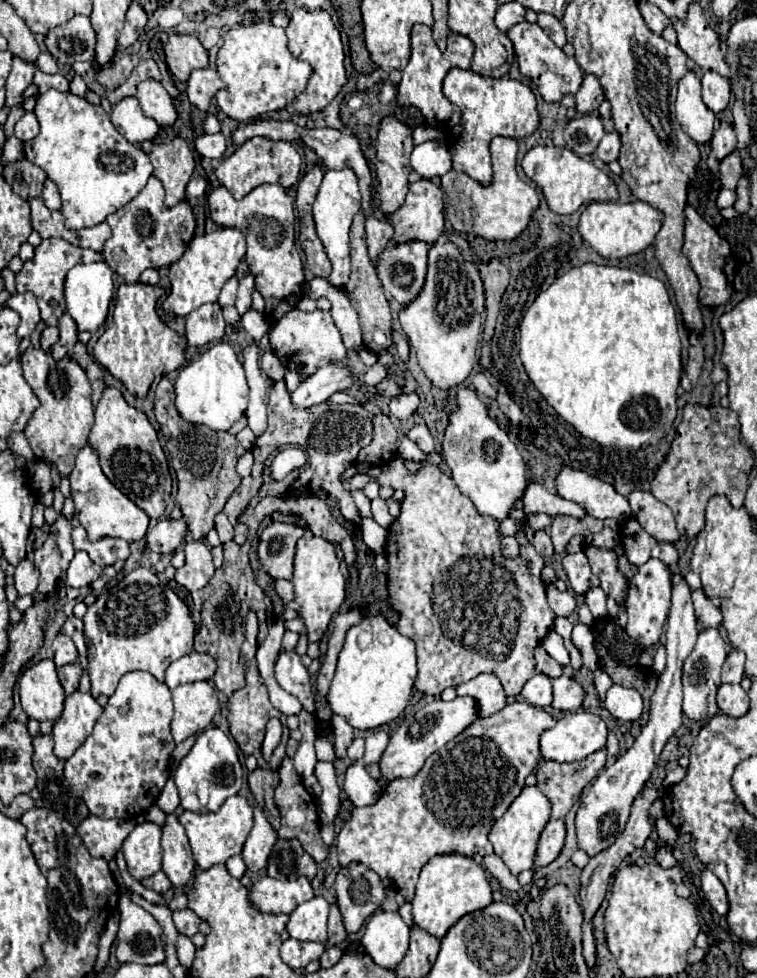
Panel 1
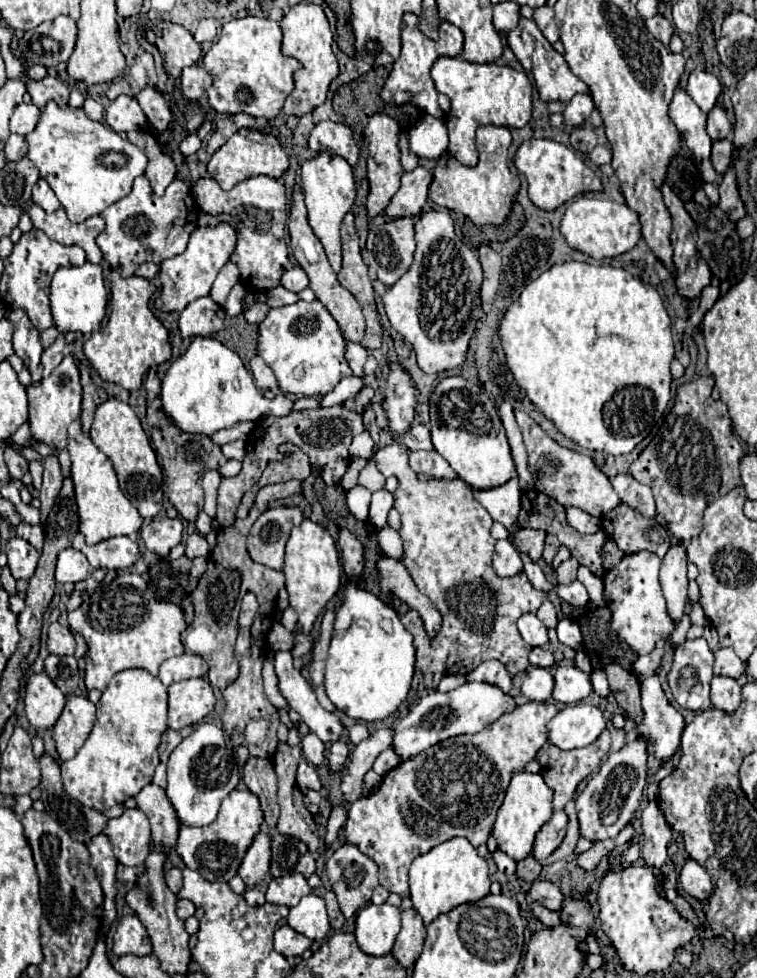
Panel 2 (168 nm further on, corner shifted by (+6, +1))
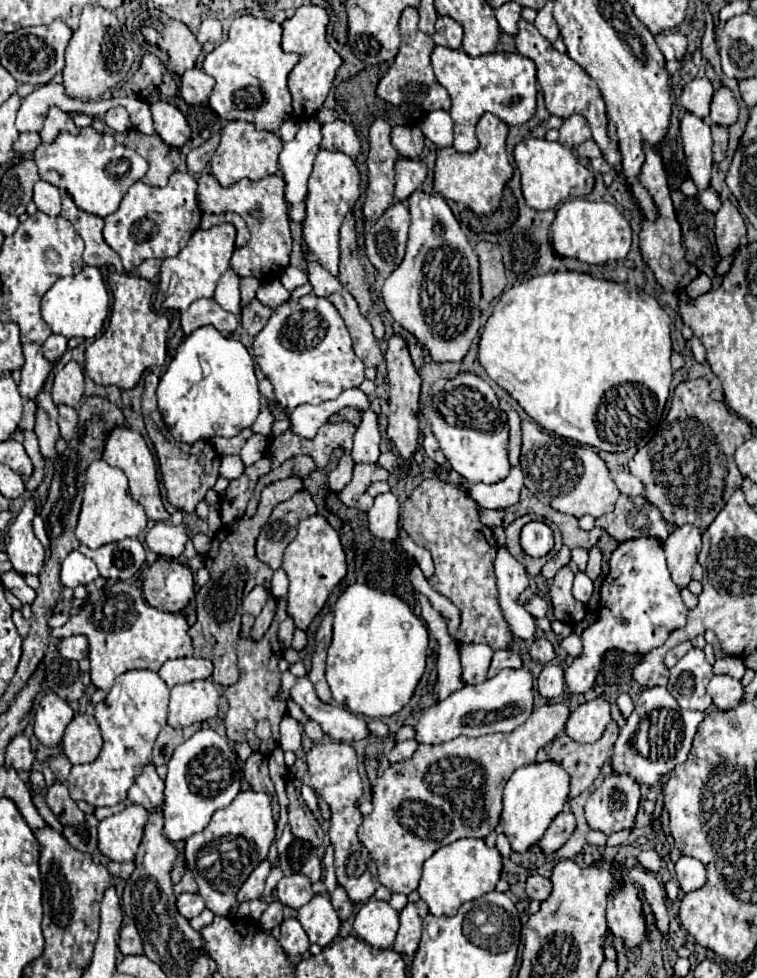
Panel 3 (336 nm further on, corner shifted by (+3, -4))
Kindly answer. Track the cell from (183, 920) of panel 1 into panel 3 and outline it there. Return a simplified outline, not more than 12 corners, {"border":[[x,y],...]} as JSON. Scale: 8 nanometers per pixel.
{"border":[[180,894],[176,908],[182,916],[198,916],[206,906],[200,894]]}

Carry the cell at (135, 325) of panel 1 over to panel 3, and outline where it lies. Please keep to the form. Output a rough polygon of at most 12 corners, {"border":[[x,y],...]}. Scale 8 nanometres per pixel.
{"border":[[108,276],[112,314],[86,348],[96,384],[134,388],[166,360],[154,284]]}

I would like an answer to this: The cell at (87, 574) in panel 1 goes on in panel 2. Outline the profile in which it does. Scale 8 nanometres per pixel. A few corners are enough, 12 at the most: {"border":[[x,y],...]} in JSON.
{"border":[[81,551],[59,553],[57,583],[79,583],[93,567]]}

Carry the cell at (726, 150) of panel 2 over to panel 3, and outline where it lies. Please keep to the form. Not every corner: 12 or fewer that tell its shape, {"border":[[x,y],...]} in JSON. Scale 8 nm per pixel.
{"border":[[712,124],[714,162],[724,160],[728,128]]}

